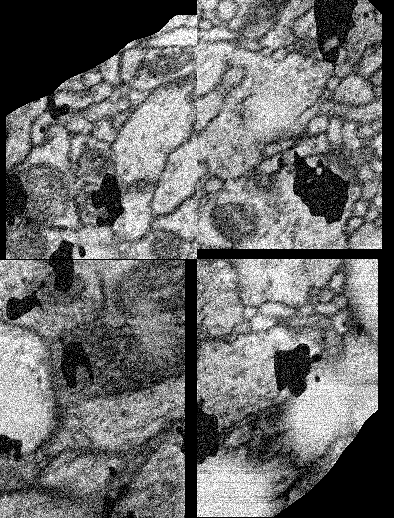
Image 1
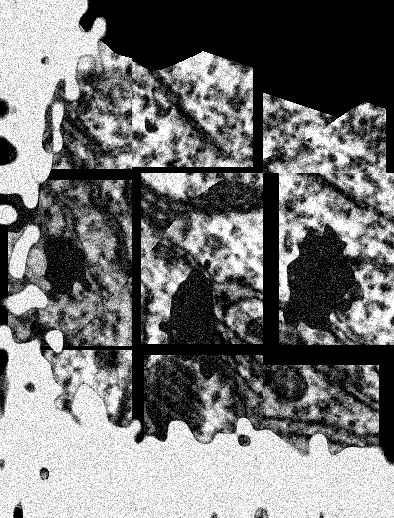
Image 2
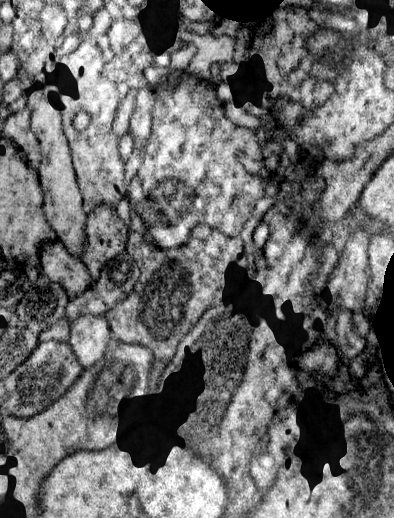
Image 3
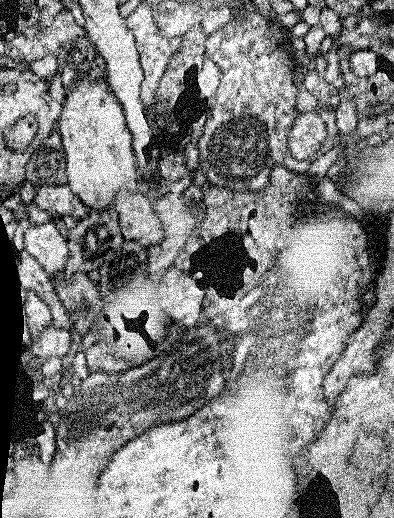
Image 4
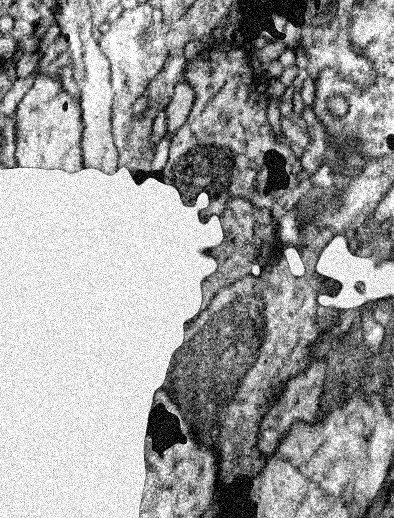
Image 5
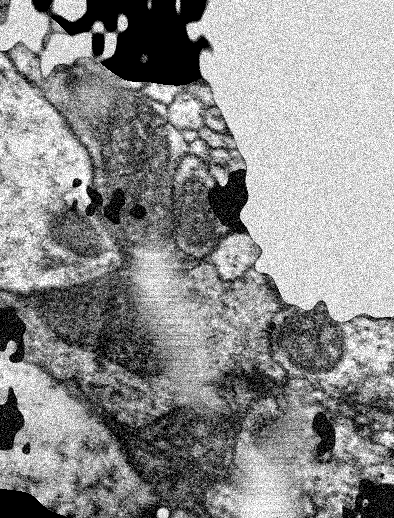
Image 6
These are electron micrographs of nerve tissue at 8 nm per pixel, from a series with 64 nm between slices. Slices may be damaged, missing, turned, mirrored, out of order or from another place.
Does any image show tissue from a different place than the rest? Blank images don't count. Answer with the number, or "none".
2

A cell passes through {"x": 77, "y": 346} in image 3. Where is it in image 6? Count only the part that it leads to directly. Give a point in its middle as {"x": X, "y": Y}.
{"x": 231, "y": 256}

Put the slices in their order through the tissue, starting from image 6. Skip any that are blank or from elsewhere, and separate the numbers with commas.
6, 4, 5, 3, 1

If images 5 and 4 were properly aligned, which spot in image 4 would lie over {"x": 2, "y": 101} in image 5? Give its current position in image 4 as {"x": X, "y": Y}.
{"x": 48, "y": 122}

